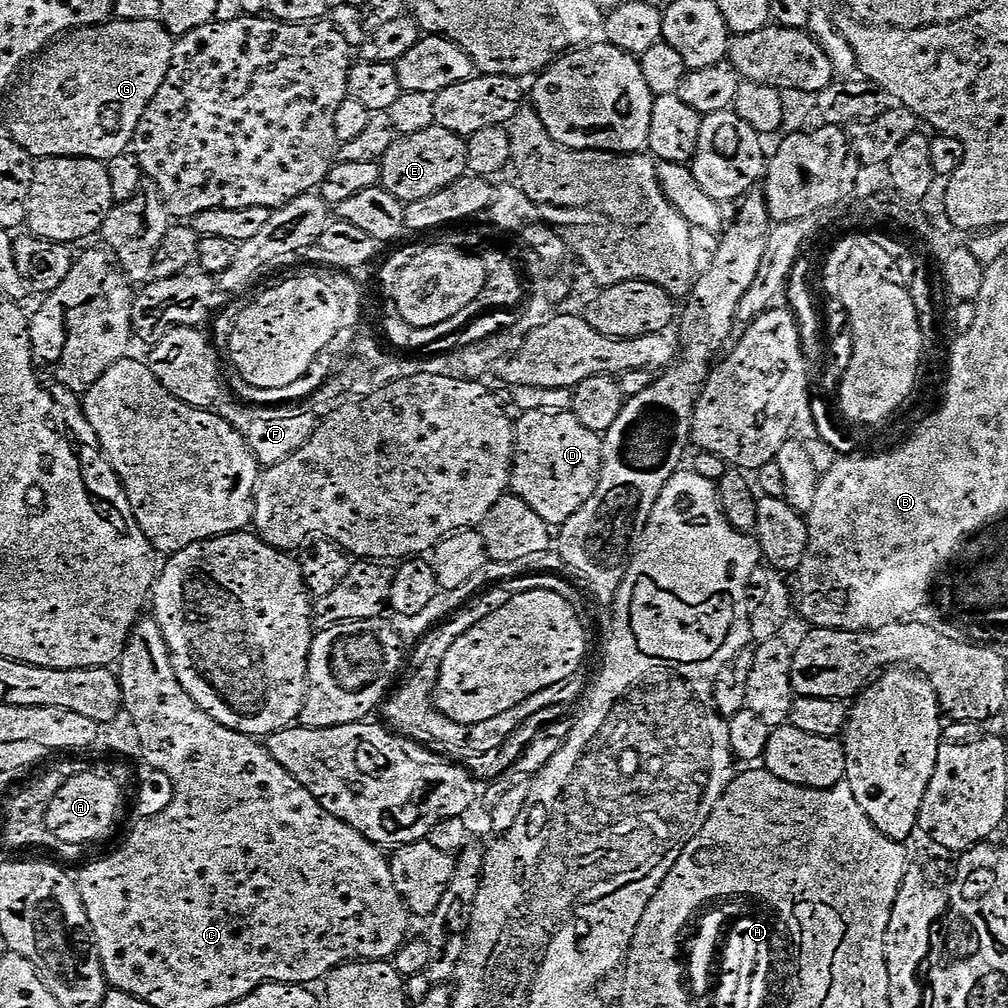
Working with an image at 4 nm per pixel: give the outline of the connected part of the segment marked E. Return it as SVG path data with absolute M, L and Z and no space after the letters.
M435 126L389 143L379 161L380 184L397 200L407 202L426 198L460 180L468 172L467 139Z

